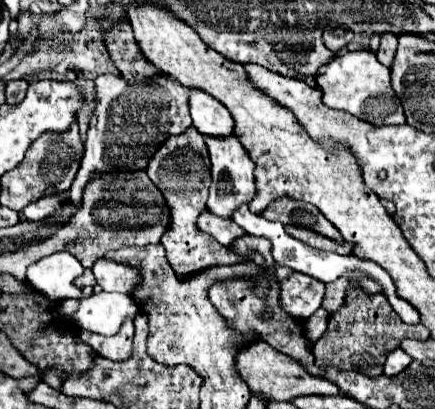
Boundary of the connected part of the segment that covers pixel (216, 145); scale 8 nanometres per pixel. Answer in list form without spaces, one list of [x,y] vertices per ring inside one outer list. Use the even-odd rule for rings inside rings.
[[[236,135],[206,137],[204,141],[208,145],[210,161],[212,161],[212,187],[210,187],[210,197],[206,203],[208,211],[218,217],[232,217],[234,209],[238,205],[250,201],[256,193],[256,181],[254,181],[254,167],[256,165]]]

